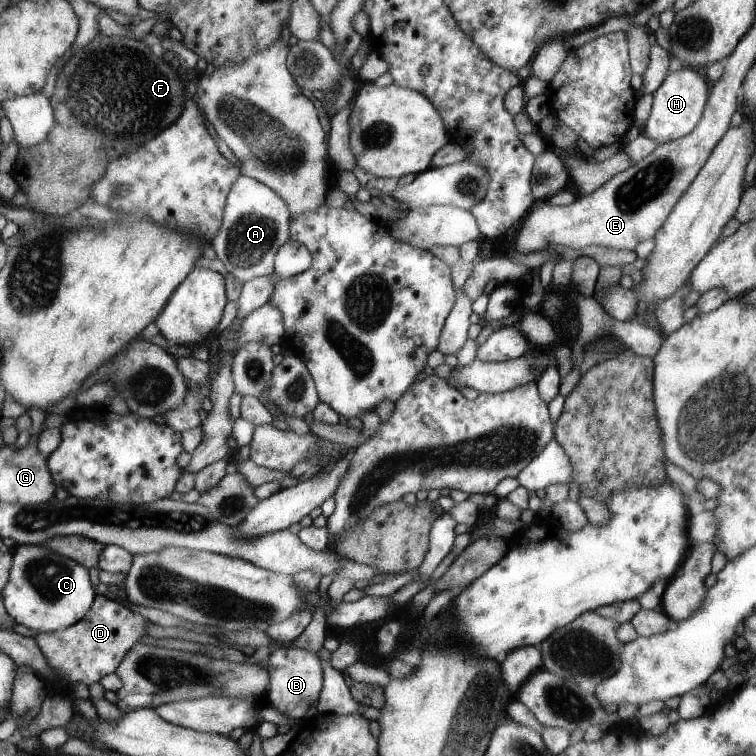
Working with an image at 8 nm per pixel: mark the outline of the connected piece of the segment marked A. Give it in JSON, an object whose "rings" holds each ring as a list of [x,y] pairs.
{"rings":[[[240,175],[225,203],[221,228],[212,240],[217,259],[222,261],[228,273],[244,283],[270,275],[275,270],[275,256],[279,248],[292,236],[291,217],[287,201],[275,189],[252,177]]]}

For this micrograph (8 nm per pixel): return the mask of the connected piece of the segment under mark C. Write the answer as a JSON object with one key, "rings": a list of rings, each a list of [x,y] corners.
{"rings":[[[17,545],[12,549],[9,579],[1,599],[18,625],[38,634],[68,628],[82,620],[97,597],[89,568],[43,545]]]}

